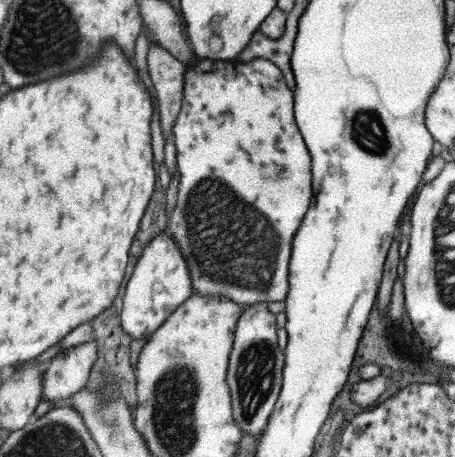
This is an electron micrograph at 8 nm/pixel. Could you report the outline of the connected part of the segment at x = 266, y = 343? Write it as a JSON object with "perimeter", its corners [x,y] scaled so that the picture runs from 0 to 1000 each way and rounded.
{"perimeter":[[[565,659],[538,676],[516,709],[512,722],[512,748],[497,810],[497,840],[501,842],[503,869],[508,869],[508,906],[516,926],[525,930],[534,952],[567,952],[587,923],[587,915],[600,897],[604,875],[613,867],[615,840],[620,836],[620,805],[624,770],[609,755],[609,713],[604,711],[604,689],[587,676],[587,663]]]}

